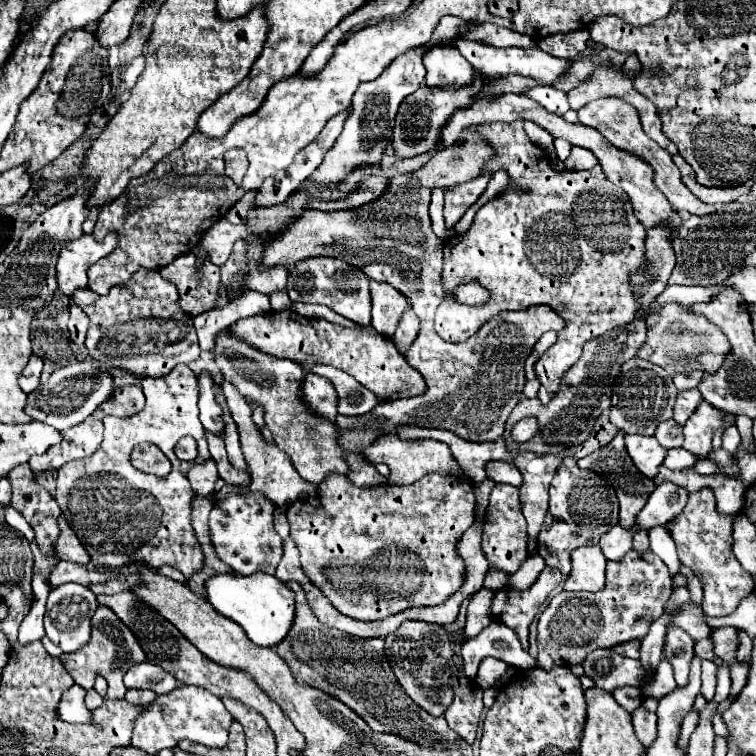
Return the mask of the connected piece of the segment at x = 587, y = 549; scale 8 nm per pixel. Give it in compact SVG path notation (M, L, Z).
M581 546L571 554L573 568L565 580L563 590L591 590L597 592L605 584L605 562L599 546Z

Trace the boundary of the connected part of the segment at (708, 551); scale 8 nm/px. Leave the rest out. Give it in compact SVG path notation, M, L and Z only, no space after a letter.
M701 488L689 494L687 508L675 516L675 520L667 522L671 536L675 538L677 552L681 564L689 566L703 584L703 610L707 616L723 618L735 612L735 608L745 600L749 594L755 592L755 582L751 574L741 568L741 564L733 556L733 522L737 514L719 514L715 508L715 494L711 488Z

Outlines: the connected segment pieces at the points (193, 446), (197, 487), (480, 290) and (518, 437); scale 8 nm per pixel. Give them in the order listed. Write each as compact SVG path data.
M191 436L181 438L174 451L177 457L184 461L194 460L198 454L196 441Z
M213 458L201 462L201 464L195 464L189 472L187 472L187 478L191 482L191 488L197 496L209 496L213 492L213 486L215 486L215 480L217 480L217 464Z
M477 280L458 286L455 295L459 303L471 306L483 305L491 298L487 288L483 288Z
M529 416L529 418L523 418L519 420L513 430L511 430L511 438L515 442L529 442L535 434L537 434L539 426L537 426L537 418L535 416Z

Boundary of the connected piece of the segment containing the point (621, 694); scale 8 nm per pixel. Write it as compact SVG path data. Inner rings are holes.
M617 688L613 692L619 706L623 706L627 712L635 712L641 706L641 690L637 688Z

